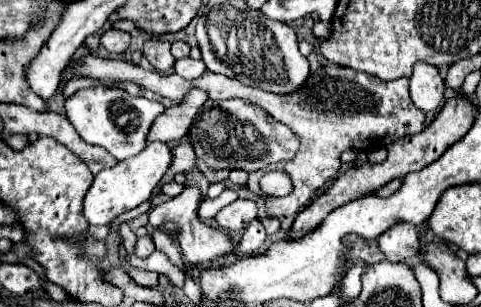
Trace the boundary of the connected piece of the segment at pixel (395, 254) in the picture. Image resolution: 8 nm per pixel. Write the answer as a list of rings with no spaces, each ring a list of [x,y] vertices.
[[[397,224],[379,236],[379,250],[383,252],[387,262],[399,264],[407,258],[415,258],[419,254],[417,244],[417,228],[409,224]]]

